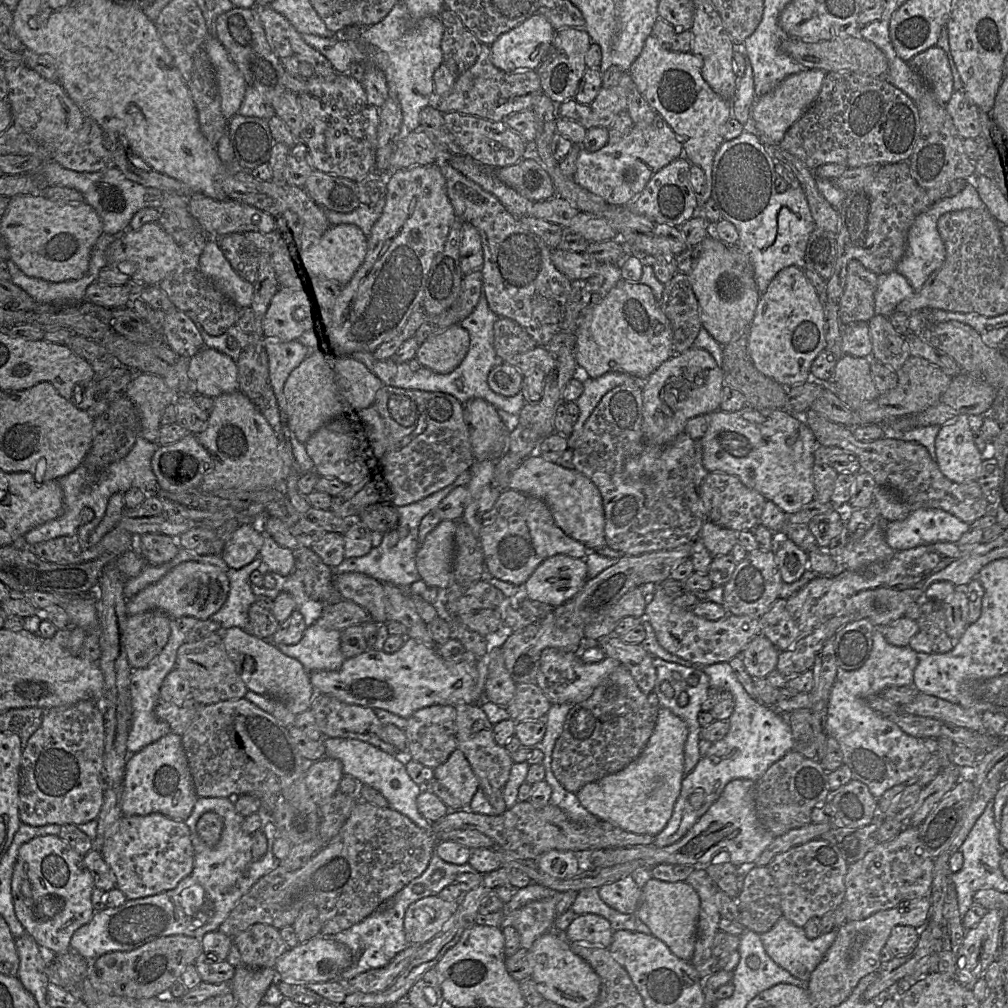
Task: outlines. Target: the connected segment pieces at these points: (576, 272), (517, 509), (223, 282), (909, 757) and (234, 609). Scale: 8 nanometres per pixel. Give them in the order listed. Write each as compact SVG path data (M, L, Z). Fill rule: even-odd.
M552 250L551 260L556 269L570 281L585 281L599 269L600 263L585 252Z
M503 490L493 507L483 515L479 541L484 553L485 570L493 577L523 585L537 566L556 554L584 559L587 547L566 535L556 524L548 505L540 498Z
M209 238L200 257L200 268L214 287L239 308L250 307L254 285L240 277L221 252L217 239Z
M875 628L872 640L869 657L859 669L838 669L830 690L824 730L827 736L837 740L843 764L850 768L852 778L866 784L871 794L878 799L893 786L916 778L931 753L923 739L906 734L897 724L873 710L867 702L869 696L879 695L888 687L913 686L918 653L909 645L898 647L890 644L882 628Z
M257 557L241 569L229 569L227 572L230 590L220 610L210 617L218 622L223 630L238 627L249 631L249 607L255 602L255 594L251 589L250 574L262 564Z

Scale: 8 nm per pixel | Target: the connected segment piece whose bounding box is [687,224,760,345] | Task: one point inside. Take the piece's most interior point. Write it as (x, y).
(726, 320)

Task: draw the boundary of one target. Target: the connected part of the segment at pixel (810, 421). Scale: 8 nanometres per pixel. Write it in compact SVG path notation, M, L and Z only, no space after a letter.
M812 410L795 417L810 428L819 445L838 447L853 453L861 469L869 473L878 486L892 490L911 512L918 509L941 509L971 524L990 511L977 481L952 482L942 474L928 450L917 442L894 438L892 433L886 433L885 437L874 441L859 441L853 436L851 428L834 423Z

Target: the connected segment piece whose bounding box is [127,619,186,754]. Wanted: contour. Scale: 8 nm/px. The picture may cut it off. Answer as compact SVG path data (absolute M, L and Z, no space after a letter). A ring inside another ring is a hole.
M171 619L170 627L171 632L167 644L155 657L147 667L134 669L131 674L130 693L132 700L132 719L127 739L127 750L129 754L135 754L156 742L166 734L170 733L169 724L156 717L155 708L160 701L160 688L165 677L175 669L177 651L179 647L186 642L183 633L176 625L175 619Z

